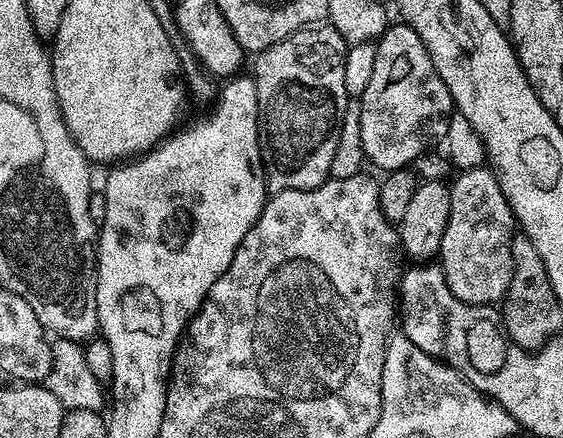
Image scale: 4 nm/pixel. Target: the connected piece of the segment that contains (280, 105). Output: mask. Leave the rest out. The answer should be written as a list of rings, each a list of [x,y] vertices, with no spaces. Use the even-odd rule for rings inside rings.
[[[312,25],[254,56],[261,166],[271,195],[313,189],[327,182],[349,98],[345,89],[348,46],[334,27]]]

